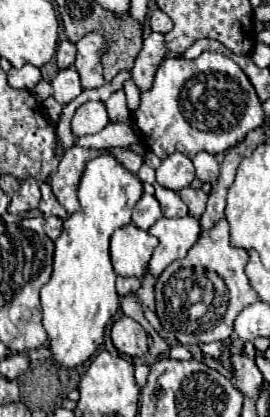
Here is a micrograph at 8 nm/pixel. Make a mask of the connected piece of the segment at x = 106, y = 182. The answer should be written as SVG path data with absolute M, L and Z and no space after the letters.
M101 153L99 157L91 159L85 165L77 197L81 203L81 209L73 215L69 215L63 221L63 233L55 241L55 263L53 263L53 275L51 281L41 289L41 307L43 307L43 327L51 339L49 347L53 353L53 361L65 367L77 367L83 365L103 343L105 327L111 321L113 313L119 309L119 295L115 291L115 271L109 259L109 237L115 229L125 227L131 223L131 211L135 203L143 195L143 183L135 173L131 173L127 167L117 163L115 155Z

